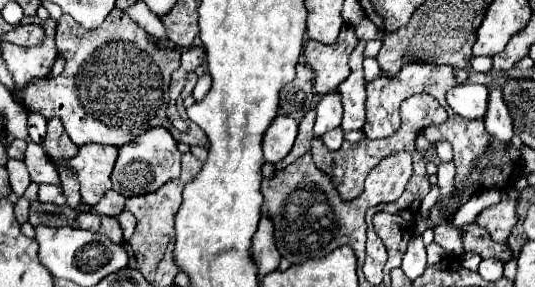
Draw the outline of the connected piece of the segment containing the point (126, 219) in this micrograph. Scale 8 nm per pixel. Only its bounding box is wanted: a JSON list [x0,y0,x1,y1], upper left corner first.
[117,211,135,239]

